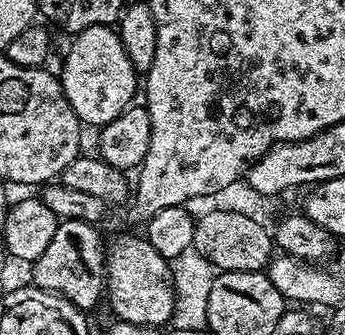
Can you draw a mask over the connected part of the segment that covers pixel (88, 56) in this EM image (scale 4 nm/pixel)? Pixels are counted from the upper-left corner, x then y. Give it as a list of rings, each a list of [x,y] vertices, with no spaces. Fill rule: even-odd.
[[[112,26],[89,27],[74,34],[70,41],[71,46],[67,49],[61,72],[65,99],[69,99],[69,107],[73,107],[84,126],[107,125],[136,100],[137,74],[133,63],[129,63],[129,55],[125,55],[125,47],[121,47],[118,32]]]

